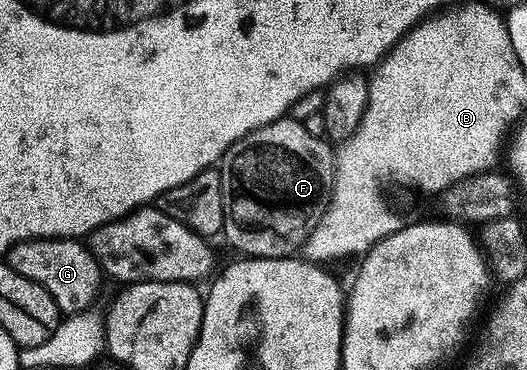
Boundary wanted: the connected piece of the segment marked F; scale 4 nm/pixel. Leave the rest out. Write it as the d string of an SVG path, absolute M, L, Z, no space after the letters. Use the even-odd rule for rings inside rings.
M285 116L250 132L234 143L218 163L224 205L222 238L237 250L237 255L250 258L291 258L299 255L328 211L332 185L336 183L333 147L324 138L310 136L303 121L292 117Z

